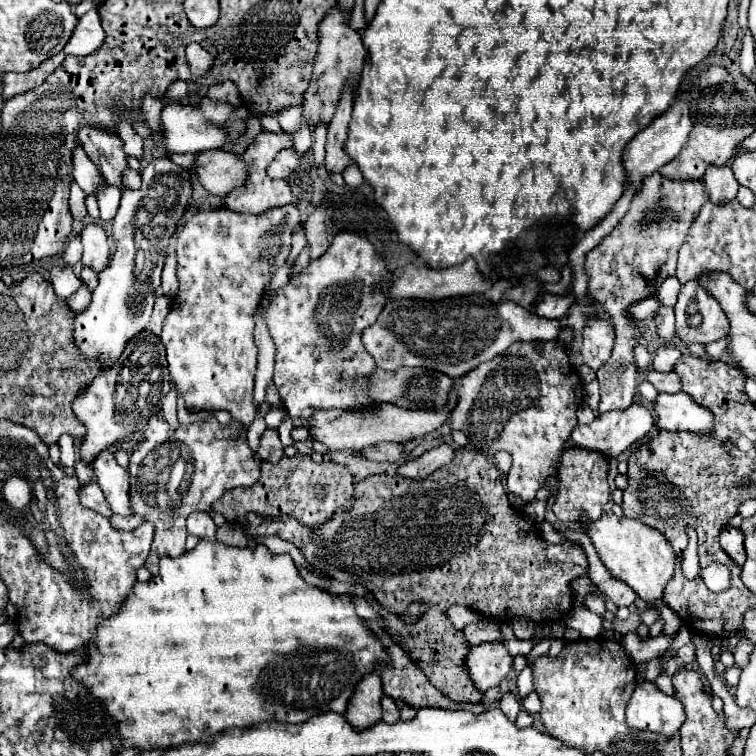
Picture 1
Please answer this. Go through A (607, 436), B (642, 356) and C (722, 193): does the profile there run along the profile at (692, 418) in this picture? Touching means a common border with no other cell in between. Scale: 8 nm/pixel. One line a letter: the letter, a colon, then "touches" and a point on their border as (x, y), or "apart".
A: touches (654, 416)
B: apart
C: apart

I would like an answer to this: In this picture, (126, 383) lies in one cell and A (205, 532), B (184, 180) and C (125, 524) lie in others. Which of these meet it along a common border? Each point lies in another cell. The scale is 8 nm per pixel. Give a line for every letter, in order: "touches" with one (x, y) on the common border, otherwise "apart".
A: apart
B: touches (124, 349)
C: apart

